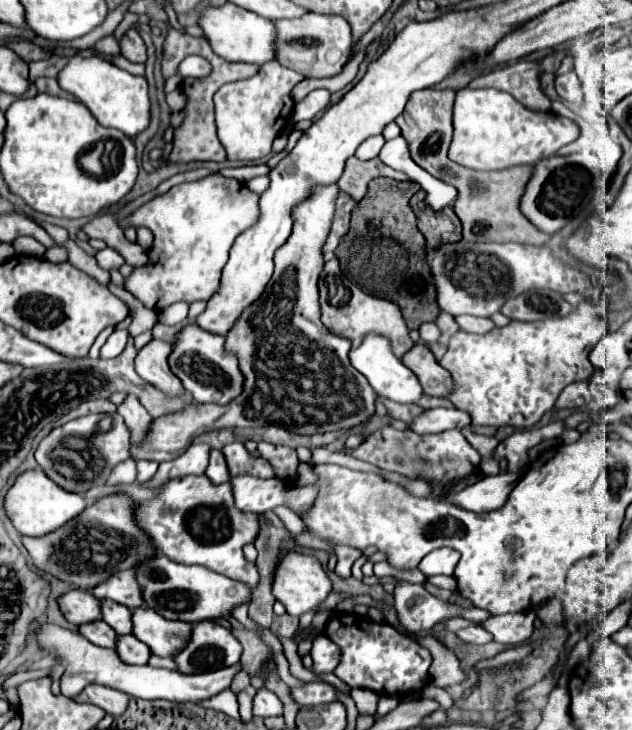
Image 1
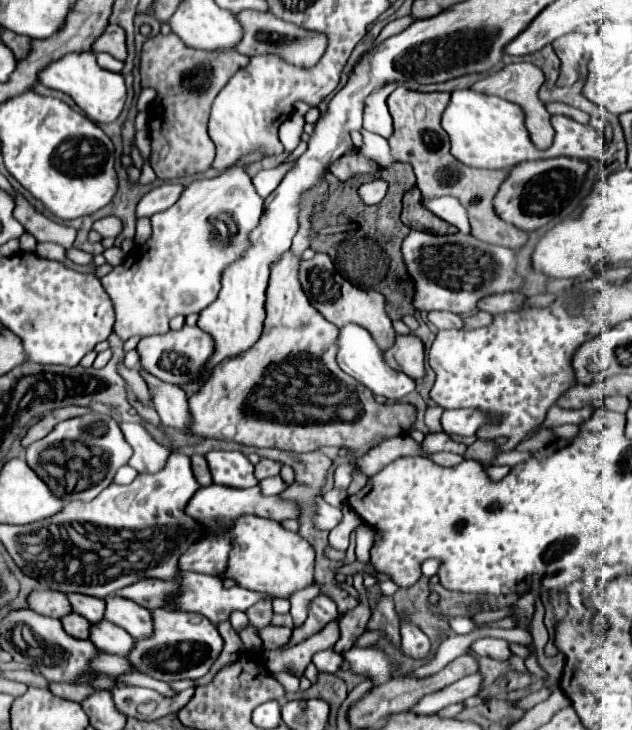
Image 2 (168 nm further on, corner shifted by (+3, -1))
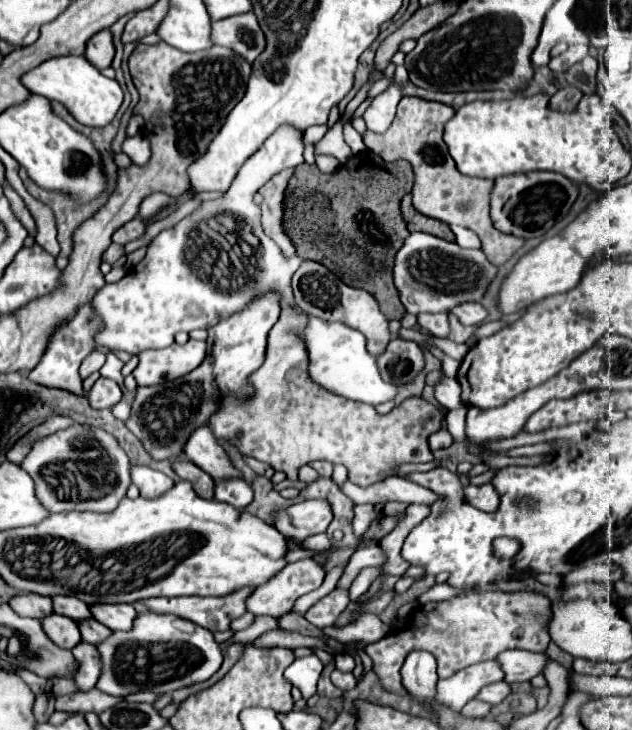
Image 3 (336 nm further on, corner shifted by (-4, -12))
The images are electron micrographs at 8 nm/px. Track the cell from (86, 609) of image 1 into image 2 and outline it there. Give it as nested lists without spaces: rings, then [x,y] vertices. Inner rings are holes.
[[[36,589],[28,597],[28,605],[32,611],[46,615],[46,617],[54,617],[54,619],[62,619],[62,617],[74,613],[72,603],[68,601],[66,593],[60,593],[60,591]]]

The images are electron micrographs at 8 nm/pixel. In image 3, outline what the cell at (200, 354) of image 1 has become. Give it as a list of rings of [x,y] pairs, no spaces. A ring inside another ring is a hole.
[[[189,340],[187,344],[171,344],[163,350],[145,350],[139,354],[139,364],[133,370],[137,386],[161,384],[163,380],[175,380],[185,376],[203,362],[207,344],[201,340]]]

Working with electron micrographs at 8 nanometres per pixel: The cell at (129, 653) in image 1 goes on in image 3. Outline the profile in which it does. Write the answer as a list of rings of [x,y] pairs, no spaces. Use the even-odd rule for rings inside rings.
[[[93,618],[79,620],[77,626],[79,626],[79,632],[81,632],[81,640],[89,642],[89,644],[99,644],[99,640],[105,640],[111,634],[109,628],[103,628],[103,624],[99,624]]]

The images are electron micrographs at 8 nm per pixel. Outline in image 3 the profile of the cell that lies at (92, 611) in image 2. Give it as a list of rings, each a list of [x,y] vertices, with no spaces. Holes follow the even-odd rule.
[[[51,596],[53,600],[53,612],[61,614],[61,616],[69,616],[73,620],[81,620],[81,618],[91,618],[89,614],[89,606],[83,604],[81,600],[75,600],[75,596]]]

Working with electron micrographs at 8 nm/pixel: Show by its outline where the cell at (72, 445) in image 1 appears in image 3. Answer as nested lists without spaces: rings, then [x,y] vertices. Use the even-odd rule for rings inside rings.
[[[81,424],[37,440],[19,466],[33,478],[35,496],[49,512],[115,510],[131,484],[131,464],[119,442],[105,430]]]

